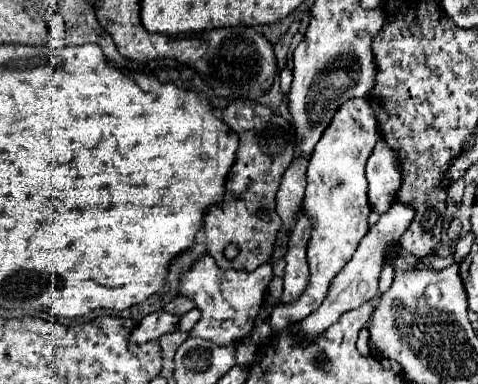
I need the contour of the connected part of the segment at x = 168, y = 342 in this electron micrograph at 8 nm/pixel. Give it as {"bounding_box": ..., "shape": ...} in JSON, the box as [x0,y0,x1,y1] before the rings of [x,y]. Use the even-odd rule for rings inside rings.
{"bounding_box":[160,333,188,359],"shape":[[[170,333],[170,335],[162,335],[160,339],[160,349],[162,349],[162,357],[164,359],[172,359],[176,349],[182,345],[182,341],[186,341],[188,333]]]}

